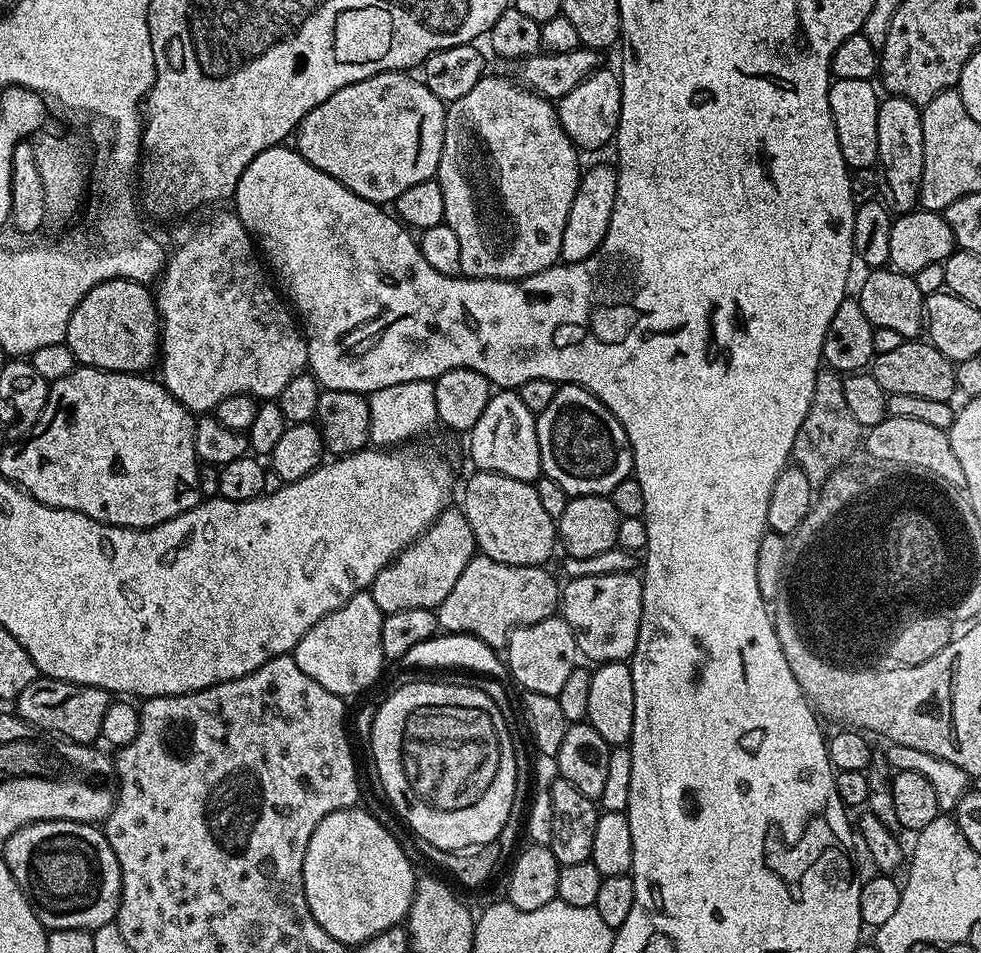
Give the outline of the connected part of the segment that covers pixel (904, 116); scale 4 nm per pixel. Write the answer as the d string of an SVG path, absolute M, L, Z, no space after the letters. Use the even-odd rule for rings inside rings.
M885 95L878 106L878 192L884 204L893 213L911 212L917 207L922 186L922 142L921 109L906 98Z

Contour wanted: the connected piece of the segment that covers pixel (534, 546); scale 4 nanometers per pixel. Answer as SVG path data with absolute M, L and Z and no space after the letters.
M473 471L473 476L464 484L464 517L474 530L477 549L483 555L510 566L547 565L552 551L558 548L557 521L546 514L538 498L535 483L506 478L497 472Z

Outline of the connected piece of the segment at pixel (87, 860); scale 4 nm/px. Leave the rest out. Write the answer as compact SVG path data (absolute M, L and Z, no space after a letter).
M39 820L22 826L2 846L2 858L45 929L95 930L115 921L120 905L120 867L96 824Z

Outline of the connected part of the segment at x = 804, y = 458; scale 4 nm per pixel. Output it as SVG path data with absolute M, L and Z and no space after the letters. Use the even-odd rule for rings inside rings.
M831 370L816 373L814 382L814 398L810 402L810 410L794 438L791 459L795 467L806 474L814 486L822 486L838 469L851 461L856 447L862 444L862 429L854 422L854 414L846 406L846 398L842 394L844 376Z

